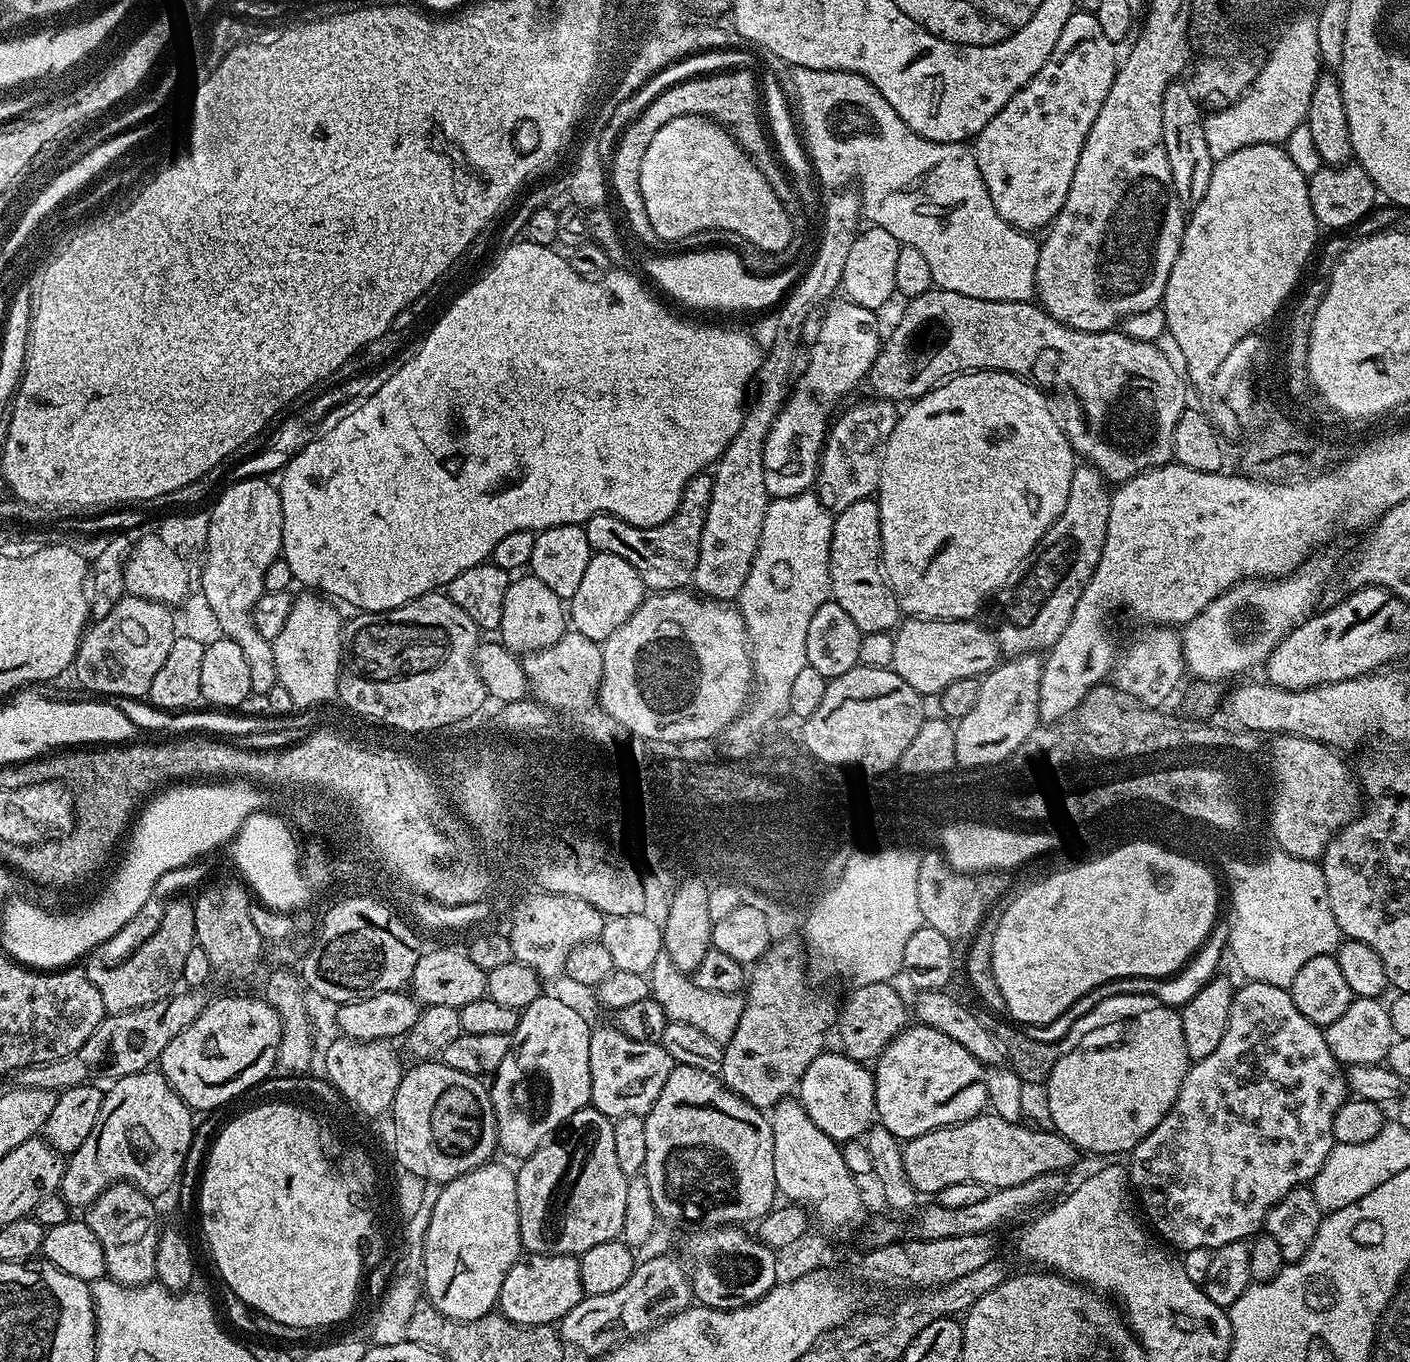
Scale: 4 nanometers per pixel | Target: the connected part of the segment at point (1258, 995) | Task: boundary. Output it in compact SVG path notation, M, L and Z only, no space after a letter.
M1249 980L1241 985L1241 988L1239 985L1232 993L1230 1022L1226 1026L1226 1034L1222 1034L1222 1042L1218 1042L1210 1058L1197 1060L1189 1067L1186 1078L1178 1090L1178 1098L1172 1103L1162 1122L1158 1122L1158 1126L1154 1126L1154 1130L1150 1130L1150 1134L1142 1138L1142 1142L1138 1142L1138 1146L1130 1153L1132 1159L1130 1184L1138 1197L1142 1212L1144 1207L1143 1215L1146 1220L1148 1215L1147 1223L1165 1245L1173 1249L1180 1248L1181 1253L1199 1248L1215 1250L1230 1242L1247 1241L1257 1235L1264 1227L1264 1219L1268 1211L1279 1200L1286 1198L1290 1190L1307 1185L1318 1174L1318 1170L1322 1170L1334 1143L1334 1114L1338 1114L1338 1110L1350 1096L1345 1069L1336 1061L1334 1054L1330 1054L1330 1046L1326 1046L1321 1025L1310 1022L1310 1018L1306 1018L1306 1014L1302 1014L1302 1010L1294 1006L1291 991L1257 980Z

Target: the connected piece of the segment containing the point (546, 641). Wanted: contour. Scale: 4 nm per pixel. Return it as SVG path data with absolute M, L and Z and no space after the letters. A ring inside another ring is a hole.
M520 574L509 583L506 602L502 602L502 622L498 629L499 639L505 648L517 654L537 652L563 636L566 631L566 604L538 578ZM525 575L525 576L524 576ZM517 579L517 580L516 580ZM565 624L565 625L564 625Z

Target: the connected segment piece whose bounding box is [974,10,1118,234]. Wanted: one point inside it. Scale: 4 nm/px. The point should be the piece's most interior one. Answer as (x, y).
(1028, 152)

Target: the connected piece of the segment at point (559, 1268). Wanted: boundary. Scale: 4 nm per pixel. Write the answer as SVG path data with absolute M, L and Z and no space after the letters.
M530 1252L521 1255L514 1266L510 1266L510 1274L506 1274L506 1282L502 1282L498 1311L515 1324L555 1325L567 1312L574 1310L574 1306L578 1306L584 1297L580 1261L577 1257Z

